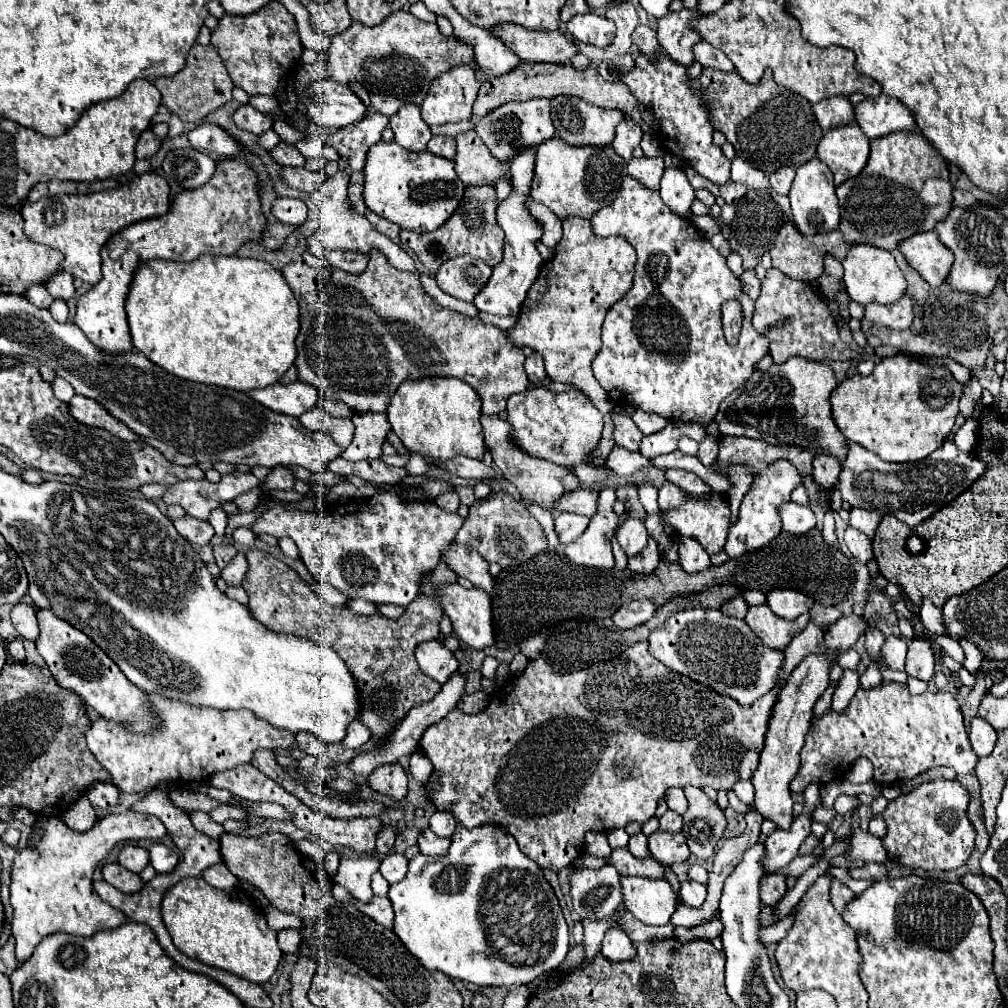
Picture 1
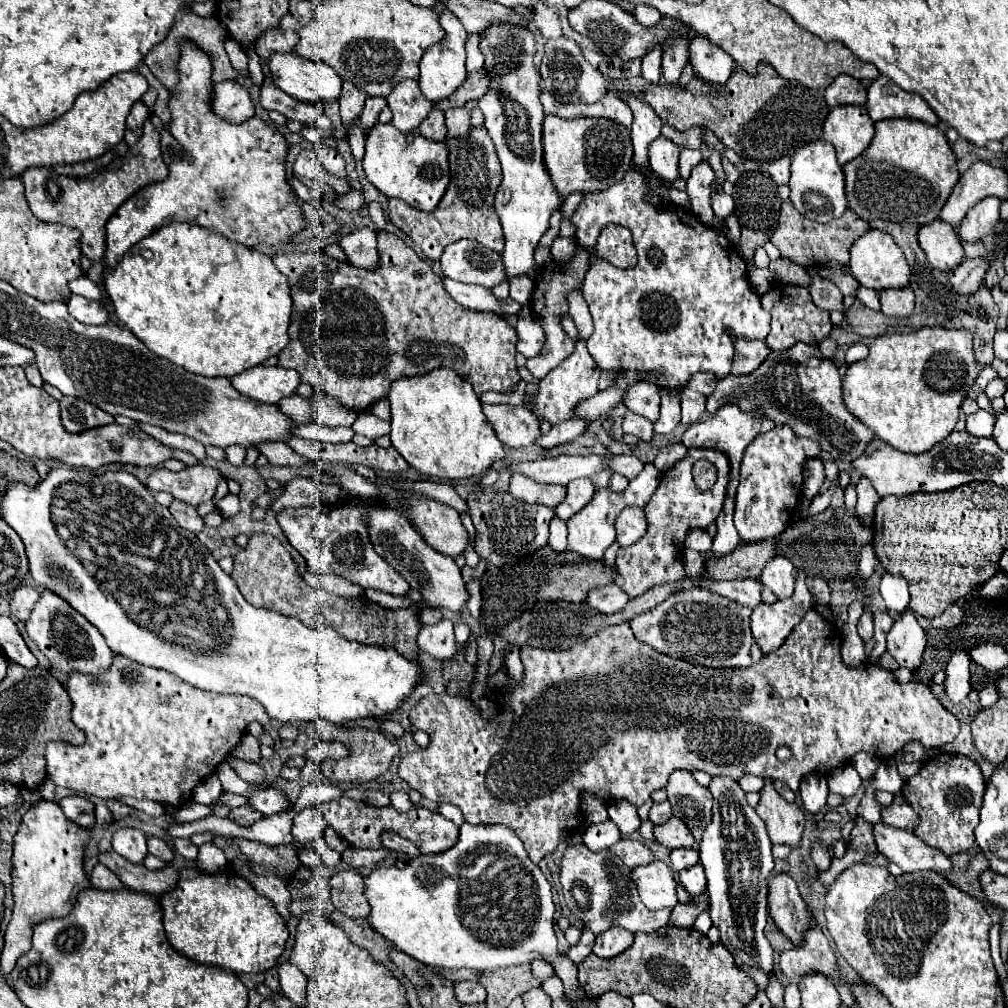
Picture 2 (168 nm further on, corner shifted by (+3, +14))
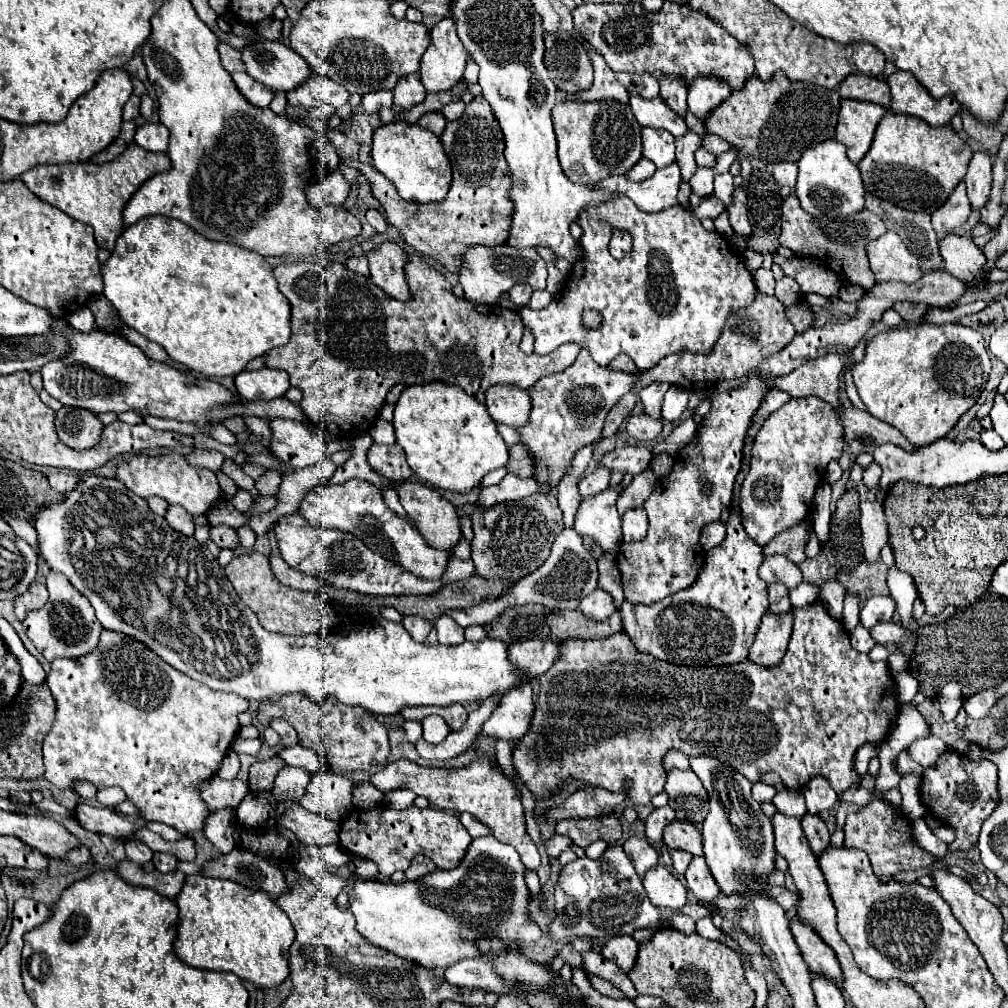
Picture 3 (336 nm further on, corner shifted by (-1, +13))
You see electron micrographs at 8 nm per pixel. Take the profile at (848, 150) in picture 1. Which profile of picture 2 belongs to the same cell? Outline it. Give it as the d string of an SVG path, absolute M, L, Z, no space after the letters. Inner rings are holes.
M840 105L832 107L826 117L822 139L836 147L838 161L846 165L858 157L874 137L874 123L868 117L866 107Z

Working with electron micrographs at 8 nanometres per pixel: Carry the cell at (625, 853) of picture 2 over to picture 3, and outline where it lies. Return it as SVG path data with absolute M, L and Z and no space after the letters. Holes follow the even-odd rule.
M628 838L622 848L632 860L638 876L644 876L644 870L650 870L658 862L658 852L646 838Z

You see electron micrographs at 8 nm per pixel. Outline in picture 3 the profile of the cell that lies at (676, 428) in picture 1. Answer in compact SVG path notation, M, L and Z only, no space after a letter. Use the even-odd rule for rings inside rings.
M670 386L664 396L662 418L668 422L676 422L688 406L688 390L680 390L680 386Z

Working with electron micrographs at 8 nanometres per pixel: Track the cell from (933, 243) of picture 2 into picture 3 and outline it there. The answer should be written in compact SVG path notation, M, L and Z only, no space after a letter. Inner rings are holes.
M948 234L938 242L940 256L944 260L944 268L956 276L976 286L982 284L982 266L986 262L982 250L968 236Z

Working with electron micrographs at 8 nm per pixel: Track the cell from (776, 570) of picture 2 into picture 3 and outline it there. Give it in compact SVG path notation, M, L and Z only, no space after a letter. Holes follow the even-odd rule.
M770 556L770 558L766 558L762 562L758 574L760 574L760 578L764 578L764 582L768 582L768 584L780 582L788 590L796 588L802 582L800 568L794 562L790 562L788 558L784 558L784 556Z

